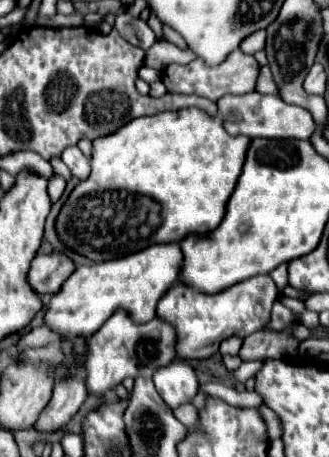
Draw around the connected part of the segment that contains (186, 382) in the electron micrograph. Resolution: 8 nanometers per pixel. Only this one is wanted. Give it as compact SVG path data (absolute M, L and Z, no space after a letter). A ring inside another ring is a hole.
M173 360L171 364L157 368L153 374L153 382L159 396L171 408L189 402L199 390L199 382L193 368L179 360Z

